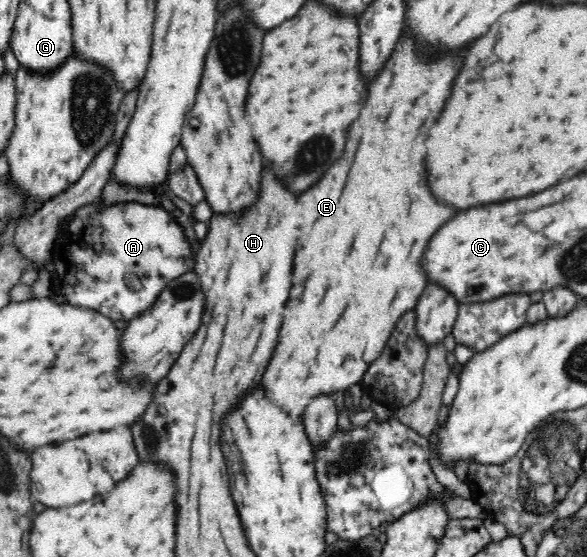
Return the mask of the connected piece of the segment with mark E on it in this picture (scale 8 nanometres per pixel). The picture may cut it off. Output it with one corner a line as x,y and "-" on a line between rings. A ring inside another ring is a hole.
403,36
371,84
367,102
349,128
343,156
313,188
297,198
299,246
293,258
293,272
289,274
289,302
281,318
277,348
262,378
268,399
275,406
282,406
295,422
303,421
307,406
315,398
345,393
349,386
362,382
369,364
383,352
397,320
414,308
428,284
419,264
421,256
431,236
455,216
455,210
429,194
423,168
425,140
451,94
465,54
467,50
461,50
439,60
423,60
417,44

